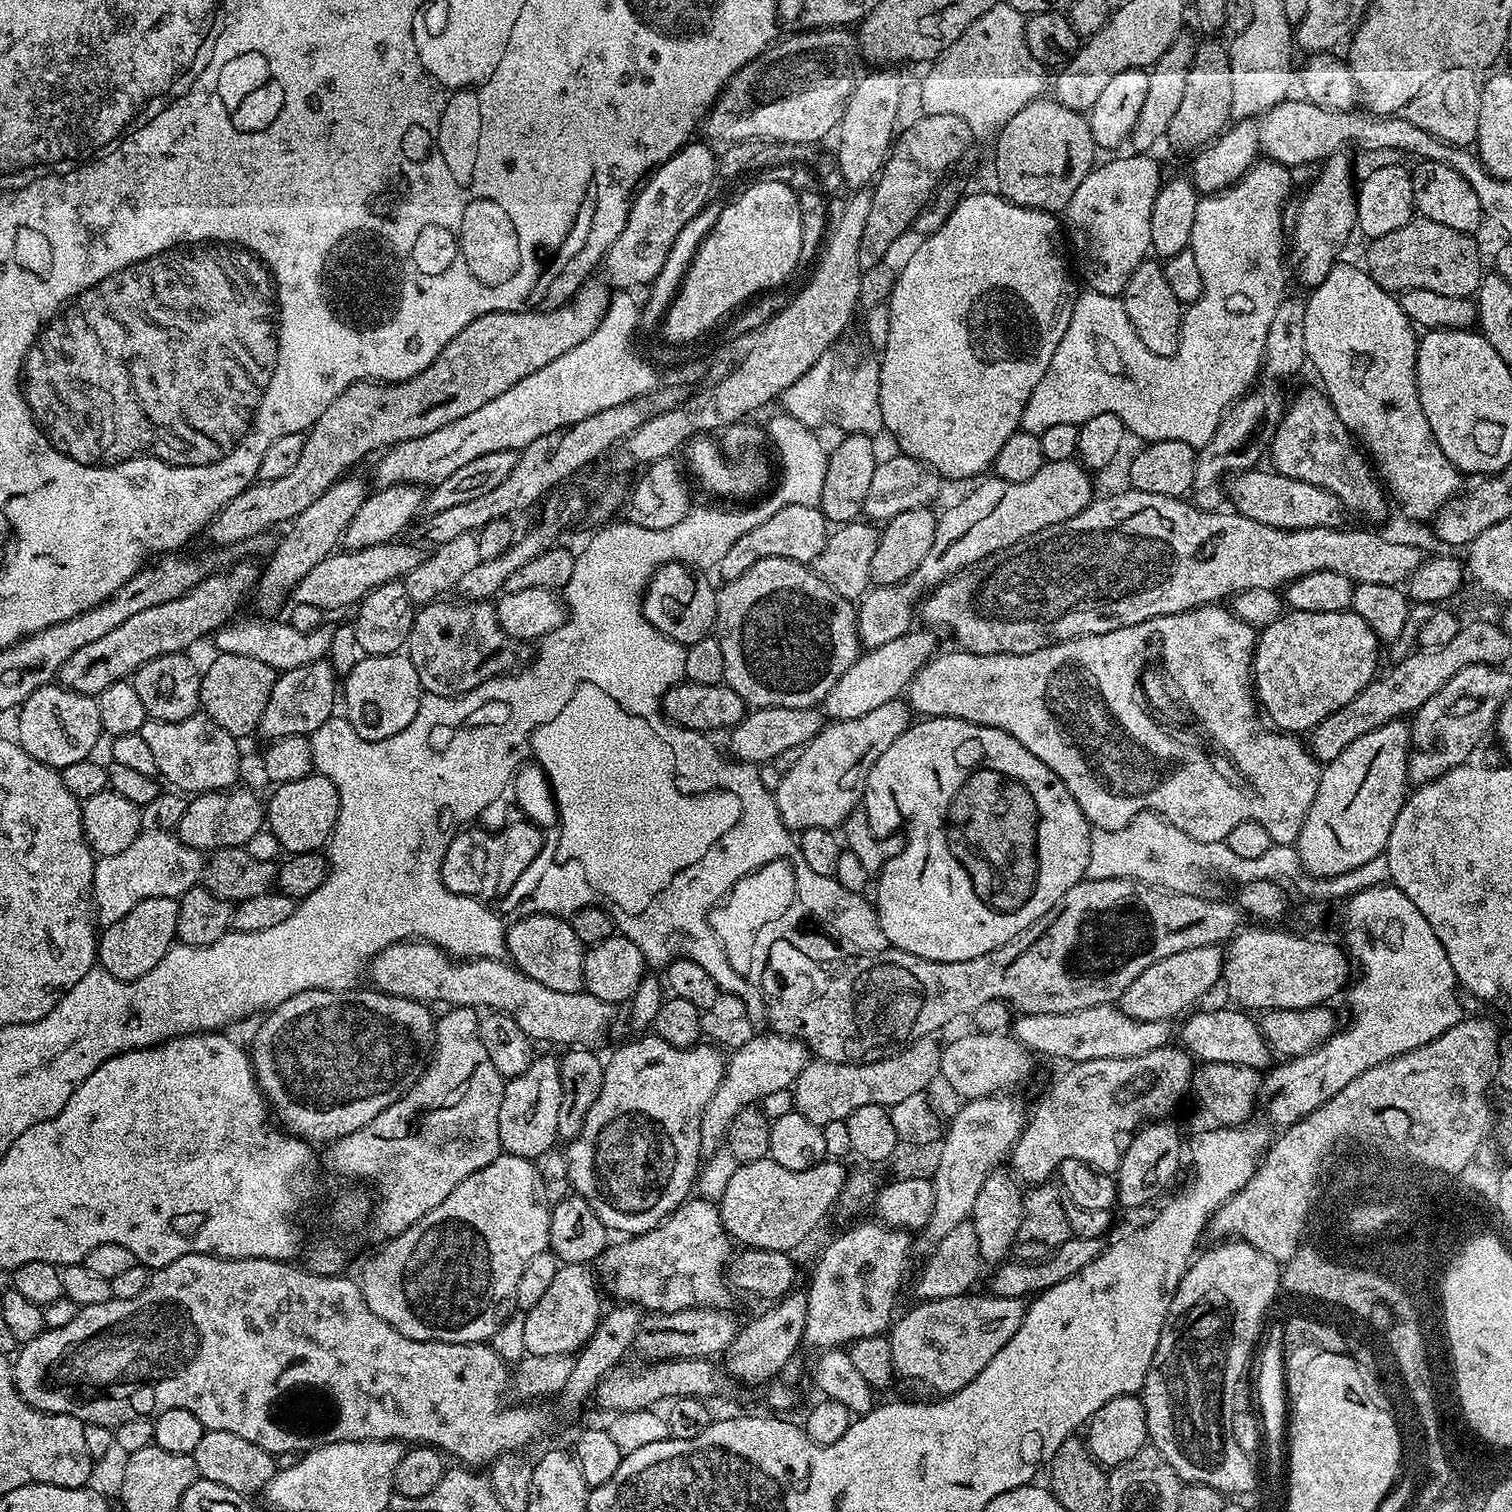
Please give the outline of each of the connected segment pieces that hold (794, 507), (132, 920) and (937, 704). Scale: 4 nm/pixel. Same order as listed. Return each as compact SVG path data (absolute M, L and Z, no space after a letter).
M791 504L782 506L778 514L770 514L762 526L754 526L754 530L746 530L742 538L726 550L726 555L718 566L721 581L727 582L734 578L742 578L754 562L762 558L790 558L799 564L811 565L822 554L830 535L830 525L824 513L817 506L802 506L801 504Z
M174 896L166 898L146 898L146 902L138 902L130 914L118 918L118 922L107 925L98 936L98 964L104 971L110 973L115 980L137 980L142 974L150 974L158 962L177 943L176 927L178 926L179 899Z
M1216 602L1203 604L1201 608L1192 608L1189 612L1155 616L1141 624L1121 626L1118 630L1110 630L1106 634L1059 640L1056 644L1046 646L1042 650L1034 650L1030 654L979 656L963 650L944 653L941 651L917 670L916 677L909 682L906 689L906 703L913 713L924 718L957 716L959 720L997 728L1018 738L1018 742L1022 742L1022 746L1026 746L1026 750L1030 750L1034 758L1046 762L1046 766L1050 766L1050 770L1054 770L1054 774L1062 778L1066 790L1070 790L1092 828L1118 830L1129 824L1138 813L1154 812L1178 826L1182 834L1190 834L1190 838L1203 844L1227 841L1230 830L1234 830L1238 822L1249 820L1258 822L1266 829L1273 845L1295 845L1302 830L1302 822L1306 822L1306 814L1314 802L1314 794L1318 794L1322 765L1319 760L1314 759L1307 743L1299 735L1273 730L1262 719L1252 682L1252 655L1256 653L1257 629L1242 622L1242 618L1238 618L1227 607L1220 607L1224 606Z

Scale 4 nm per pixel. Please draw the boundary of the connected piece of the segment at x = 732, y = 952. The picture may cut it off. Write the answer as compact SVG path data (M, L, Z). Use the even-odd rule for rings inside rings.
M784 856L782 860L772 860L766 864L754 878L748 878L736 886L730 902L724 904L724 910L708 916L708 928L714 934L716 944L720 946L723 963L728 964L734 978L746 982L764 983L764 966L768 962L768 951L774 942L790 939L796 926L796 904L800 892L801 868L797 859Z

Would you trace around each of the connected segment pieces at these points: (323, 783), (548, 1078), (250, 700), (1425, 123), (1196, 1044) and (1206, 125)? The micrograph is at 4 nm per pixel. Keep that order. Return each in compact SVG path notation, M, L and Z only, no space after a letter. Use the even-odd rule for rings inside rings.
M313 774L306 778L298 778L298 782L281 784L275 791L276 793L269 800L266 800L267 831L272 832L274 838L278 838L280 847L285 853L320 852L327 845L328 839L332 837L340 809L340 799L334 782L330 782L328 776Z
M554 1055L533 1059L525 1072L505 1083L502 1106L498 1110L498 1138L509 1156L535 1161L536 1157L555 1149L558 1144L558 1114L562 1112L562 1078L560 1061Z
M222 652L213 657L200 678L200 708L203 715L218 722L218 726L222 726L222 730L231 736L243 738L251 732L255 733L260 726L262 710L266 710L266 702L270 702L270 690L274 690L277 672L266 666L266 662L258 662L242 654Z
M1455 68L1438 74L1438 78L1422 86L1422 90L1418 90L1414 98L1410 98L1410 102L1402 110L1404 119L1414 122L1414 126L1426 130L1426 134L1434 134L1434 138L1447 144L1475 145L1478 122L1474 122L1474 114L1478 112L1474 112L1474 108L1478 108L1480 94L1474 92L1480 92L1481 86L1481 81L1476 80L1476 76L1477 73L1470 68ZM1452 108L1456 110L1456 114L1452 112Z
M1236 1006L1227 1007L1212 1008L1209 1012L1193 1011L1187 1017L1189 1020L1178 1028L1178 1038L1180 1034L1181 1040L1179 1043L1184 1051L1204 1064L1230 1062L1238 1066L1250 1066L1257 1070L1267 1069L1273 1063L1274 1053L1260 1033L1259 1023L1255 1019L1251 1020L1248 1017L1251 1015L1247 1011Z
M1208 38L1205 44L1202 42L1196 44L1196 53L1194 54L1194 58L1190 62L1190 66L1188 67L1188 73L1186 74L1186 91L1182 97L1182 103L1178 105L1178 111L1174 113L1174 119L1170 121L1170 130L1168 131L1166 140L1167 143L1172 143L1174 147L1177 148L1180 152L1192 152L1195 153L1197 150L1203 149L1205 146L1212 143L1213 140L1216 139L1217 136L1220 135L1221 132L1225 131L1229 127L1230 121L1233 119L1232 114L1232 103L1234 102L1234 86L1232 85L1232 81L1230 79L1230 58L1228 57L1228 49L1222 43L1219 44L1219 39L1216 38Z

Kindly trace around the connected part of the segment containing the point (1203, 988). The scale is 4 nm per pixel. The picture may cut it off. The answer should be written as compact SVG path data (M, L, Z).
M1219 944L1198 946L1194 950L1182 950L1182 954L1170 954L1154 966L1142 970L1118 1001L1118 1007L1136 1020L1167 1020L1179 1012L1187 1013L1212 987L1221 983L1224 974L1225 949Z

